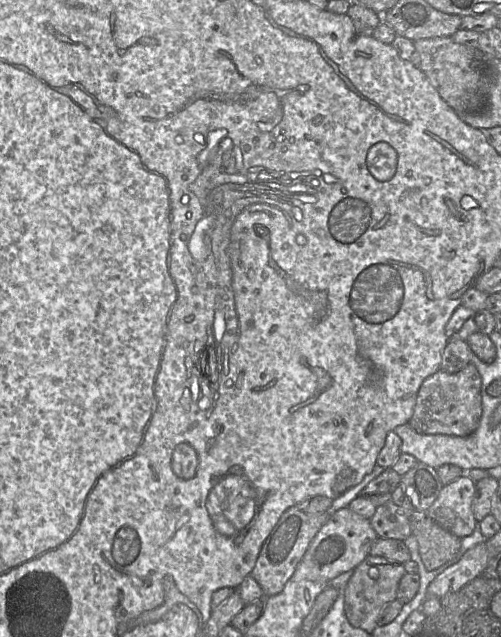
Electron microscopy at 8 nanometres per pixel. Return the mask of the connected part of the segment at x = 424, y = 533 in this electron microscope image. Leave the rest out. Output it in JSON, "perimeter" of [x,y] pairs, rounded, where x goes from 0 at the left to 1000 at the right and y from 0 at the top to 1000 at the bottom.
{"perimeter":[[[816,804],[820,840],[834,852],[836,870],[854,896],[878,892],[900,879],[920,860],[920,845],[888,832],[850,804]]]}

